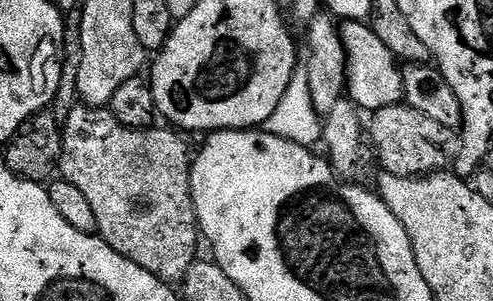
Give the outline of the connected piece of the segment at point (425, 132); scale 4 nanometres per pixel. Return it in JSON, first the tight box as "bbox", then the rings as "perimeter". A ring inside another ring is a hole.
{"bbox":[368,101,460,179],"perimeter":[[[402,101],[380,108],[369,116],[368,139],[374,142],[374,151],[382,162],[381,170],[385,174],[409,179],[447,170],[458,156],[460,142],[455,131],[444,129],[444,125],[424,117],[424,113],[407,107]]]}

